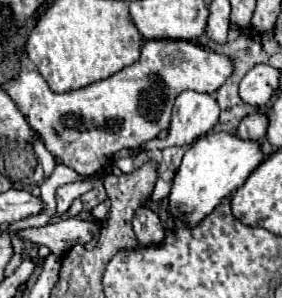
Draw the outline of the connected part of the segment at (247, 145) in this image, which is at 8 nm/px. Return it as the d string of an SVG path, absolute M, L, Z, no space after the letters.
M220 131L198 137L196 145L192 143L186 149L182 163L172 179L172 189L168 195L168 213L184 221L188 227L196 227L198 221L210 215L214 207L222 203L222 199L230 197L246 181L246 177L262 163L264 157L266 155L256 141L244 141L238 135Z

